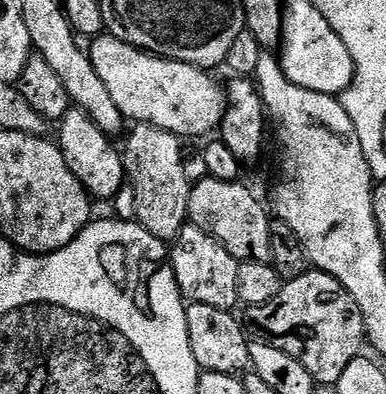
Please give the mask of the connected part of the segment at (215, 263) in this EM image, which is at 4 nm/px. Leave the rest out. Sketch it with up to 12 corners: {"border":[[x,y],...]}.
{"border":[[186,223],[170,249],[180,296],[237,308],[240,262]]}

